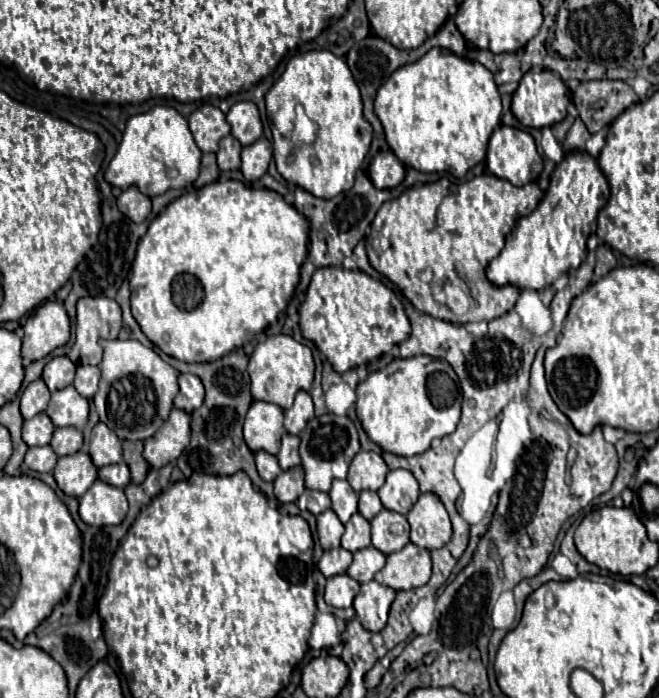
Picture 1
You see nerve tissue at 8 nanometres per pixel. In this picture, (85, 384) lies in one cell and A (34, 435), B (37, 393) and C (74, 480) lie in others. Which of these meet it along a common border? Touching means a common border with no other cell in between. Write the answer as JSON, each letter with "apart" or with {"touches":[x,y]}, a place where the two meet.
{"A":"apart","B":"apart","C":"apart"}

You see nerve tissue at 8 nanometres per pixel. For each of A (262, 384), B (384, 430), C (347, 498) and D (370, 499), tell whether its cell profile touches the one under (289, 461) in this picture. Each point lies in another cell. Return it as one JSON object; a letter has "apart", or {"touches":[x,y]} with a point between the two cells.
{"A":"apart","B":"apart","C":"apart","D":"apart"}

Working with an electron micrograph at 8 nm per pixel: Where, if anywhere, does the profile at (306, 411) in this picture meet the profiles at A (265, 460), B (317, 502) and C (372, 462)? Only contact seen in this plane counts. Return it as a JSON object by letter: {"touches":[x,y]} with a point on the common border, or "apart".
{"A":"apart","B":"apart","C":"apart"}

